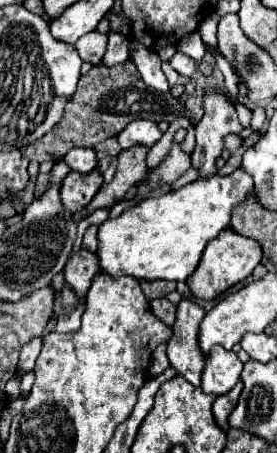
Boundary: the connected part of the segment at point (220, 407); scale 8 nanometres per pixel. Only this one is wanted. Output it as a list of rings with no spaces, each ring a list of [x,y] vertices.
[[[238,381],[238,383],[234,385],[234,388],[230,389],[226,395],[216,397],[216,401],[214,401],[214,405],[212,405],[212,413],[214,413],[214,417],[216,417],[216,423],[218,423],[224,431],[228,429],[228,427],[226,427],[228,415],[230,415],[232,409],[236,407],[240,393],[242,393],[242,381]]]

